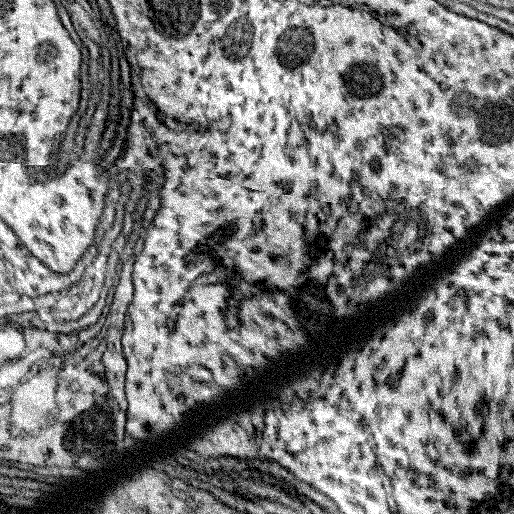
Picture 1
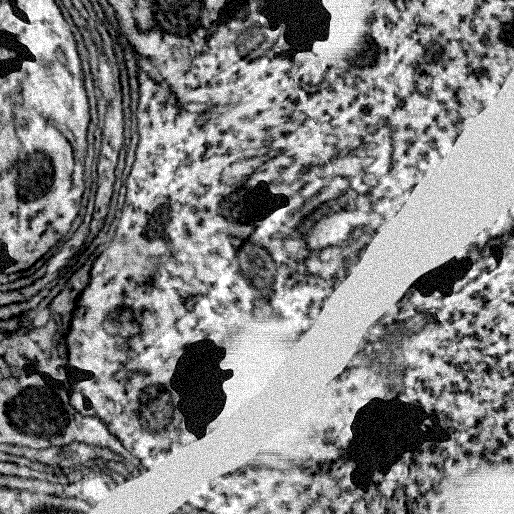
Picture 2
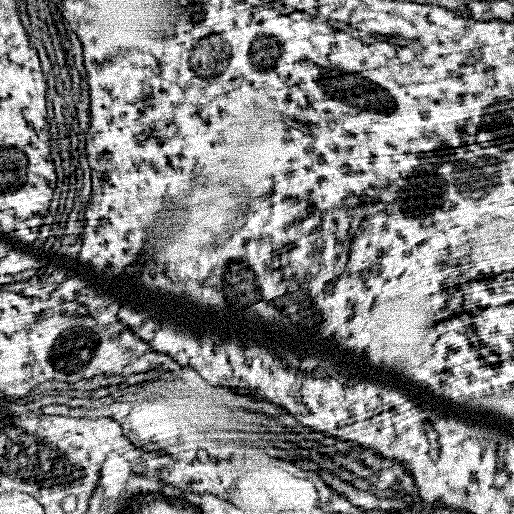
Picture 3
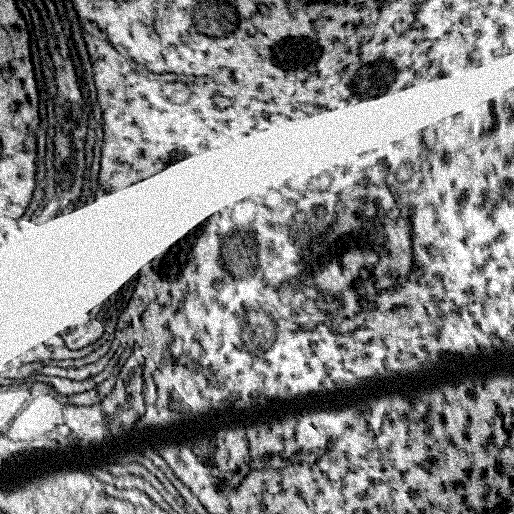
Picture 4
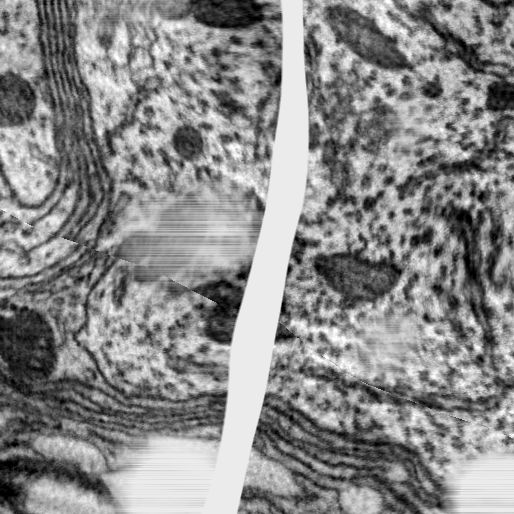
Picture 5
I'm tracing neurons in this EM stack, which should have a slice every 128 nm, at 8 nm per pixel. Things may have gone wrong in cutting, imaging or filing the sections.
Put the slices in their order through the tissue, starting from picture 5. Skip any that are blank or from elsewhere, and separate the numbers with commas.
5, 3, 1, 2, 4

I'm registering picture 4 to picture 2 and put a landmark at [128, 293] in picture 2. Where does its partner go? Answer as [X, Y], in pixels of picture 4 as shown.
[150, 345]

